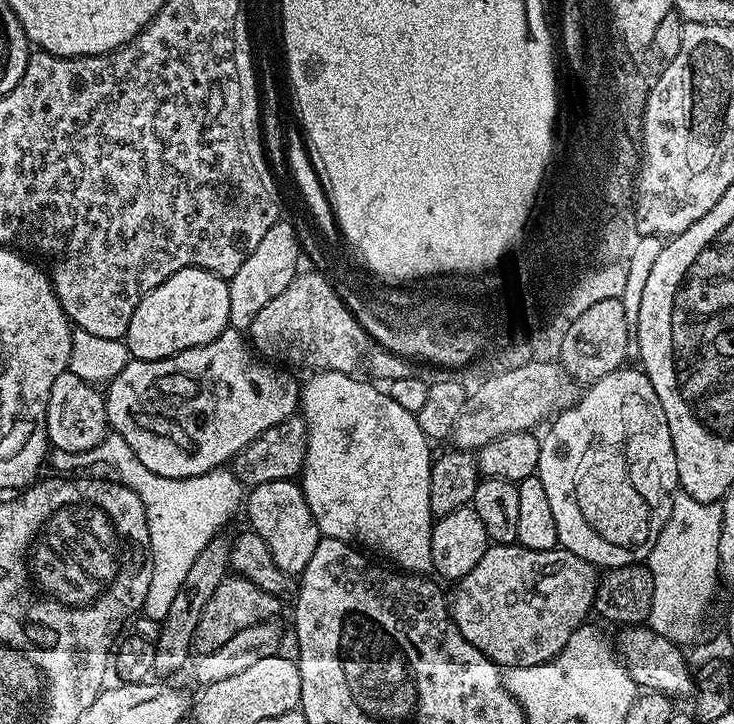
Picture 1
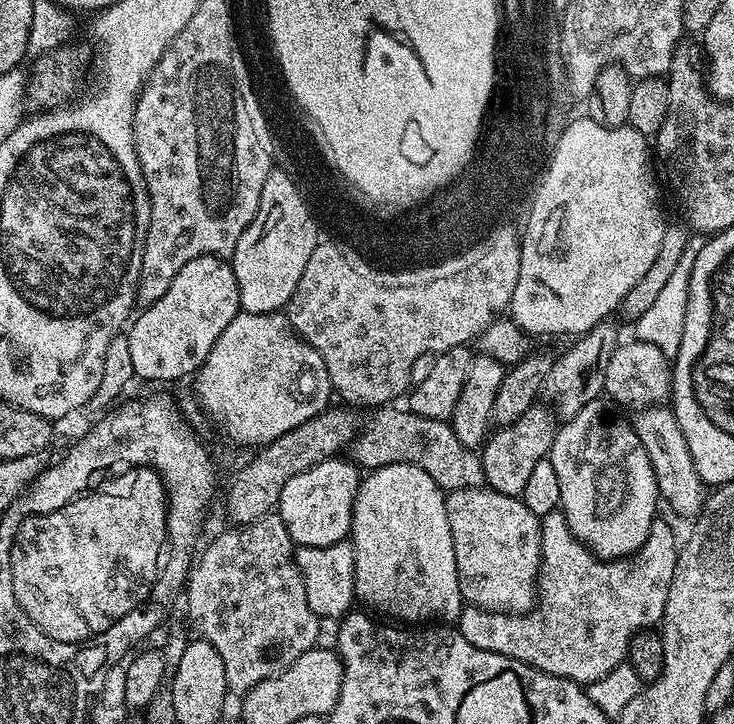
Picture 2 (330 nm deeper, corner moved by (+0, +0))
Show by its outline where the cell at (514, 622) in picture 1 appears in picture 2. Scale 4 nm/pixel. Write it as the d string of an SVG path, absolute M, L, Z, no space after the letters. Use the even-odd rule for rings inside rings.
M557 510L540 517L540 537L542 554L540 573L536 575L538 599L535 605L523 614L517 614L468 604L461 607L458 627L462 638L478 646L478 650L506 654L506 658L514 658L546 674L587 686L627 661L628 647L636 633L651 629L663 620L666 598L670 594L670 578L674 578L678 555L676 532L664 518L658 518L650 526L650 534L638 551L620 560L602 560L572 533L563 511Z

